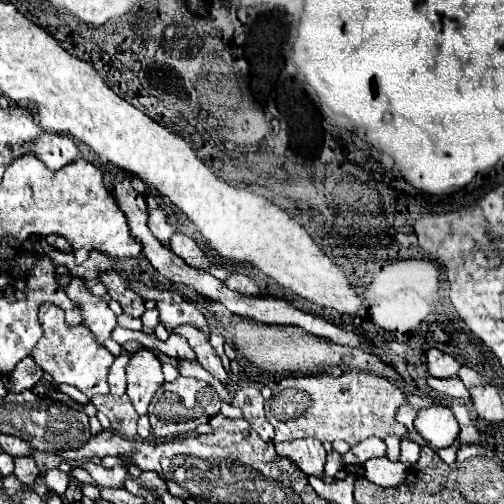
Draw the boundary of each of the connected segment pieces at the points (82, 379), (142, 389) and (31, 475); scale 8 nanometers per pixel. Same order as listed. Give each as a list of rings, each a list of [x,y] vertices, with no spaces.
[[[44,302],[40,306],[38,320],[44,330],[42,340],[32,352],[32,358],[38,362],[38,366],[44,372],[50,372],[54,382],[70,384],[78,388],[82,394],[86,394],[88,398],[96,394],[108,394],[108,368],[112,366],[114,356],[92,338],[92,332],[82,324],[68,326],[64,320],[64,310],[60,310],[52,302]]]
[[[140,350],[132,354],[132,360],[126,368],[128,374],[128,396],[138,414],[146,414],[148,404],[158,388],[164,384],[162,364],[150,350]]]
[[[14,458],[16,462],[16,478],[20,478],[24,484],[34,484],[38,480],[40,468],[32,458]]]

